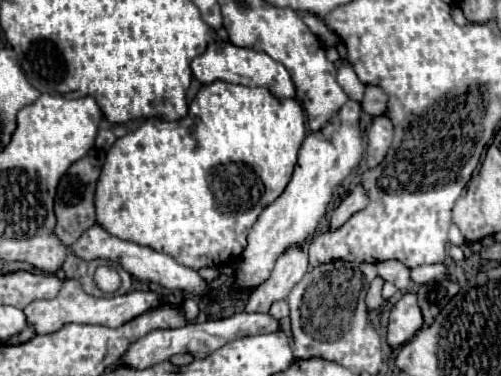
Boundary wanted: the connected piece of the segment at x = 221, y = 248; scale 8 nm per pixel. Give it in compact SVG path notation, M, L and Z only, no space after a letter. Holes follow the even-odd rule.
M221 80L205 84L193 98L187 118L175 122L175 126L161 126L161 120L147 118L135 132L125 134L109 148L101 176L97 180L97 188L95 188L97 224L121 240L131 240L135 244L149 246L157 252L165 252L165 254L173 256L179 264L185 264L187 268L193 268L193 270L199 270L205 266L223 266L227 262L233 262L245 250L247 232L257 222L263 208L269 206L273 200L277 200L281 196L281 192L285 190L287 182L291 180L293 168L297 164L297 152L299 152L303 138L305 138L305 114L297 100L279 100L279 98L271 96L271 92L267 88L247 88L247 86L237 86L237 84L225 84ZM197 120L201 120L201 124L207 132L205 136L199 136L199 134L195 136L195 126L199 124Z

